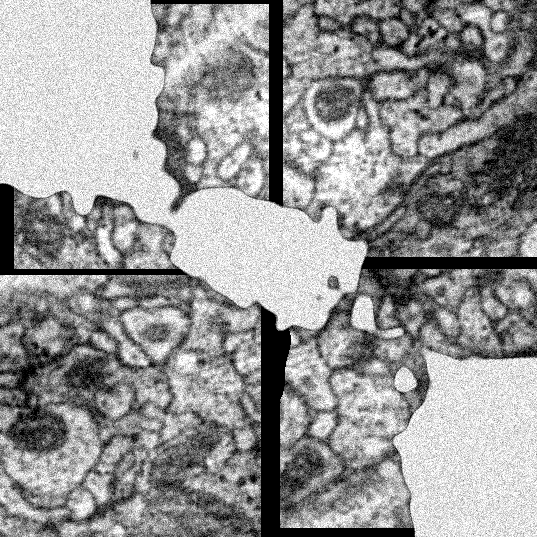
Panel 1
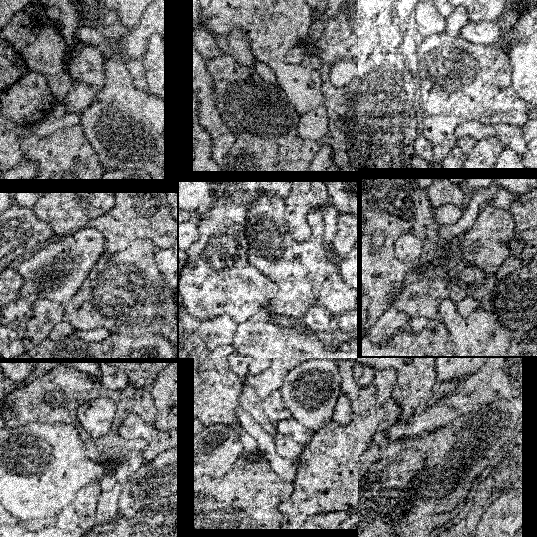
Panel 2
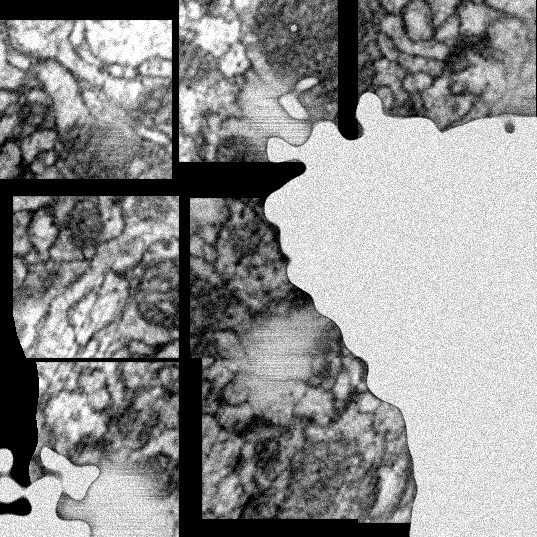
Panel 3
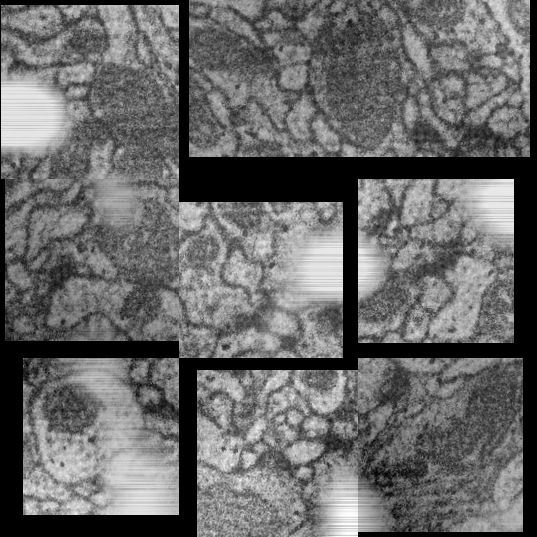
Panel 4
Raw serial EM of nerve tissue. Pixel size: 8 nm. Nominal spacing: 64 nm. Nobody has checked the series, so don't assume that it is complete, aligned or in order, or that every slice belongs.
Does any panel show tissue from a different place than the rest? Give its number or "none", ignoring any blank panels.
none

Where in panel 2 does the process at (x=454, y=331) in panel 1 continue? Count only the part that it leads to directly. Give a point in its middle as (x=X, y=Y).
(x=137, y=71)

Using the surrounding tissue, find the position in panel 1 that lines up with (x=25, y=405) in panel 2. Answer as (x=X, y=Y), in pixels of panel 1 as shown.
(x=43, y=384)

